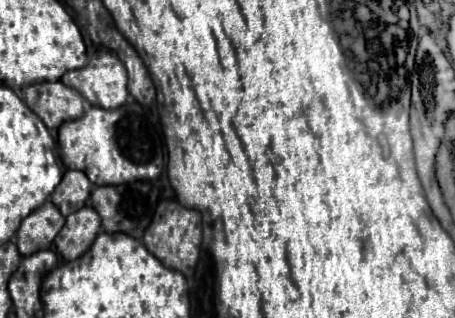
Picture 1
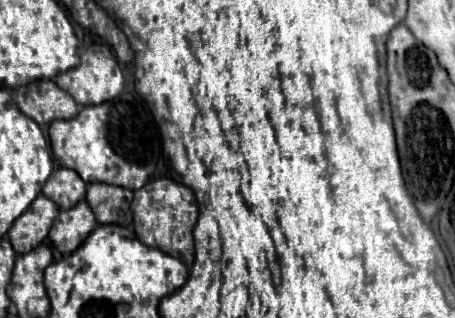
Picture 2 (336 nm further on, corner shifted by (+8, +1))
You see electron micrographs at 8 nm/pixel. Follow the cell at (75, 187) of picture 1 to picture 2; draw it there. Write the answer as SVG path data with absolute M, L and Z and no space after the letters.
M58 168L52 172L52 178L48 178L48 182L44 184L42 194L56 202L62 210L68 210L84 198L86 184L74 170Z

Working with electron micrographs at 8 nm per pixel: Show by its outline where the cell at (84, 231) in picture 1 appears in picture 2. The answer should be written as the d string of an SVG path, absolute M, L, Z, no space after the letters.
M86 200L78 202L70 210L62 210L50 230L50 240L58 252L64 256L72 254L80 242L98 226Z

